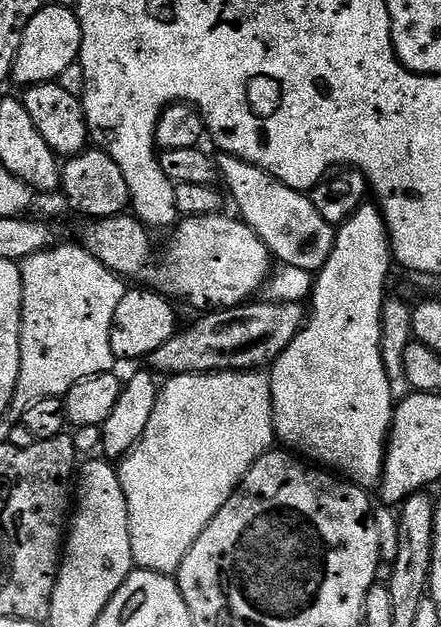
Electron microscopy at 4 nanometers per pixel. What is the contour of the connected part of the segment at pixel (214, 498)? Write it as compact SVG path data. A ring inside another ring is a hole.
M265 371L208 372L201 380L191 374L188 376L186 406L178 400L174 406L174 396L164 394L164 398L158 398L142 441L117 465L124 498L128 502L128 526L135 565L147 572L177 573L199 534L225 506L258 459L275 444L270 377ZM199 384L204 390L206 418L198 418ZM235 404L244 410L244 414L234 418L230 418L230 414L228 418L224 418L224 414L210 416L210 410L214 414L222 412L224 407L224 412L230 412Z

